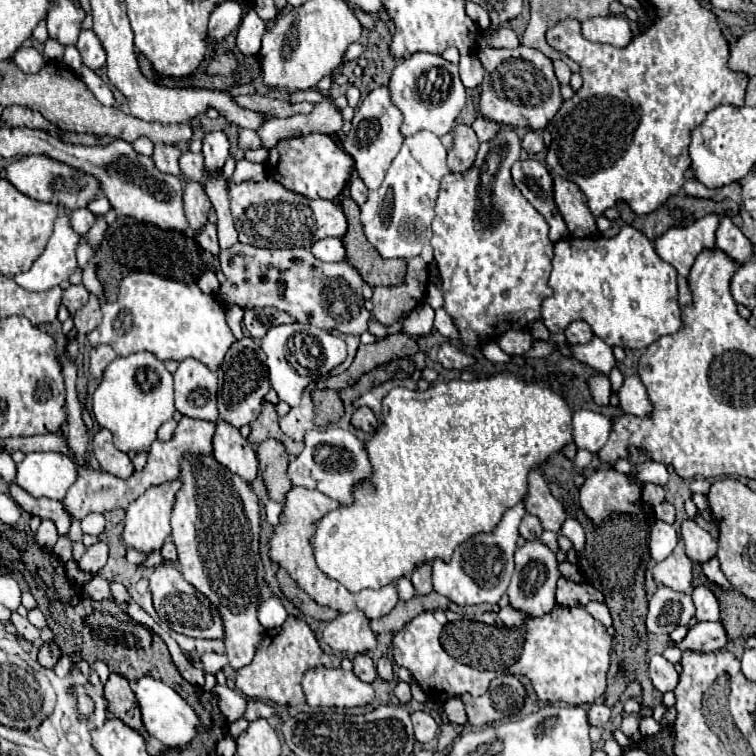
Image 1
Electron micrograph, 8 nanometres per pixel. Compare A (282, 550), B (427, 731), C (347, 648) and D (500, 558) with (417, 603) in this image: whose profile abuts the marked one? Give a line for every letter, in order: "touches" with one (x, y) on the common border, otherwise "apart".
A: touches (386, 614)
B: apart
C: touches (371, 629)
D: touches (442, 595)

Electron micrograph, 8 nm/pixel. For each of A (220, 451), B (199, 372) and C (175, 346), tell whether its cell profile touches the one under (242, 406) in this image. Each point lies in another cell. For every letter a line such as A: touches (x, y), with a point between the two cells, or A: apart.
A: touches (229, 424)
B: touches (217, 395)
C: touches (225, 355)

